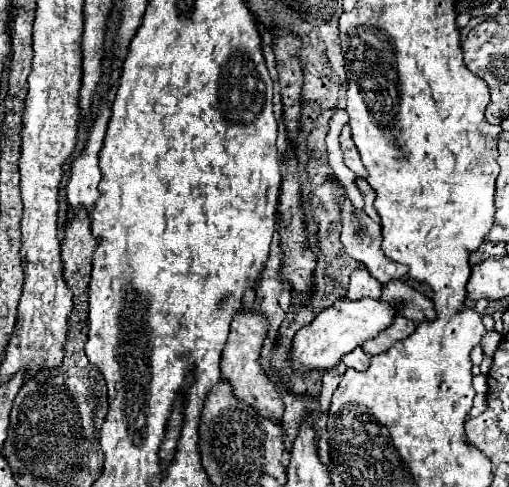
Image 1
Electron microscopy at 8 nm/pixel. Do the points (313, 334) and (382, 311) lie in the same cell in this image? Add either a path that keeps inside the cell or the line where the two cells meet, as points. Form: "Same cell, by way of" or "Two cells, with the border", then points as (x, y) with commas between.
Same cell, by way of (322, 335), (344, 325)

